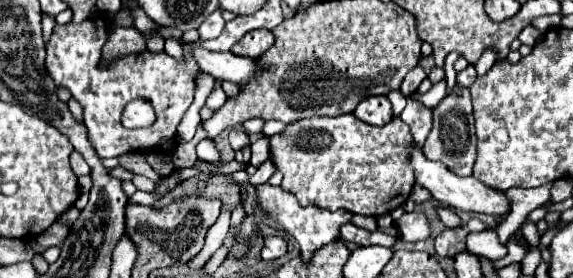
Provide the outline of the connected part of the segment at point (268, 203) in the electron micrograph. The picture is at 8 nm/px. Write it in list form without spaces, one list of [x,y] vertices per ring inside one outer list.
[[[271,184],[257,186],[257,200],[259,200],[259,206],[257,206],[255,216],[245,216],[245,218],[243,218],[243,224],[241,224],[241,228],[239,228],[239,232],[237,232],[237,242],[235,242],[235,246],[233,246],[231,252],[229,252],[229,254],[235,256],[235,258],[241,258],[241,256],[247,252],[247,248],[243,246],[243,240],[249,240],[249,236],[255,234],[255,226],[257,226],[257,222],[261,220],[263,214],[269,214],[271,218],[275,218],[275,220],[299,242],[299,246],[301,246],[299,256],[301,256],[303,260],[307,260],[307,262],[311,260],[311,256],[313,256],[315,250],[319,250],[321,246],[325,246],[325,244],[329,244],[329,242],[337,240],[337,236],[339,236],[339,226],[345,224],[345,222],[349,222],[351,216],[353,216],[353,214],[347,214],[347,212],[343,212],[343,210],[329,212],[329,210],[319,210],[317,206],[303,208],[303,206],[299,206],[299,202],[297,202],[295,196],[287,194],[287,192],[281,190],[281,188],[275,188],[275,186],[271,186]]]

